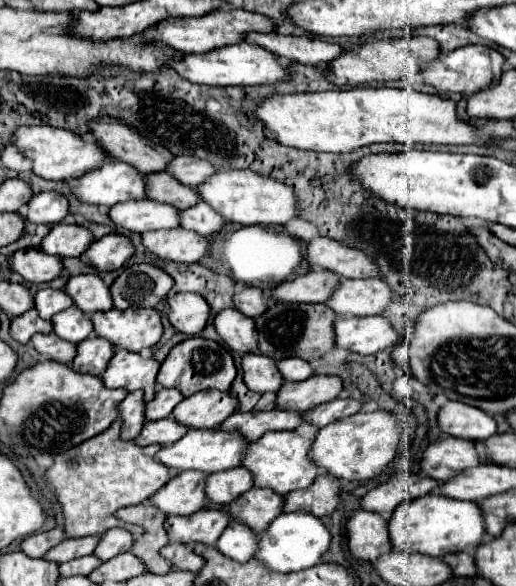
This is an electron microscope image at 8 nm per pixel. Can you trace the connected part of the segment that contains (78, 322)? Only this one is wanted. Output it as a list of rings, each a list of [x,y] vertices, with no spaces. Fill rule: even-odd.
[[[70,307],[70,309],[54,315],[52,327],[60,339],[70,341],[70,343],[80,343],[94,331],[90,317],[76,307]]]

